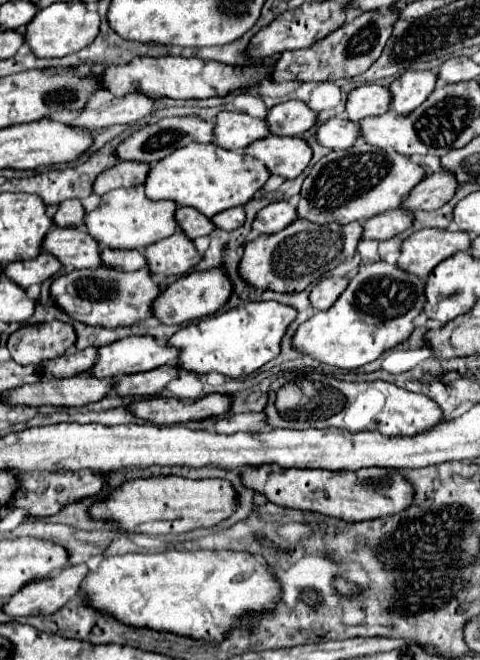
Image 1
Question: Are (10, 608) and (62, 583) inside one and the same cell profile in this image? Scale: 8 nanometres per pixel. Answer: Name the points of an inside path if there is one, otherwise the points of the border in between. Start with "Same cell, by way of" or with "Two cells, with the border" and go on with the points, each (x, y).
Same cell, by way of (31, 606)

